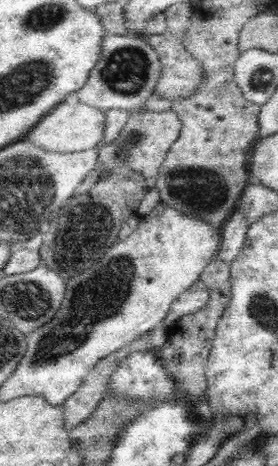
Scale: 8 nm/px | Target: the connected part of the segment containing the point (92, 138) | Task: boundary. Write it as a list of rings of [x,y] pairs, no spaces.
[[[74,91],[52,111],[44,115],[36,125],[33,125],[22,139],[31,141],[44,151],[57,151],[58,153],[86,151],[99,147],[103,143],[104,129],[106,129],[104,121],[106,121],[106,116],[103,110],[82,103]]]

